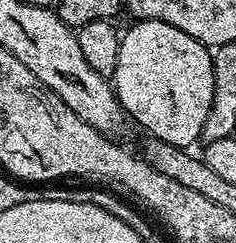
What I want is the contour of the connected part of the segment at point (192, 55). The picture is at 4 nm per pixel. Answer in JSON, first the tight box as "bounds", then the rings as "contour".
{"bounds":[112,19,215,148],"contour":[[[140,19],[131,22],[131,27],[121,36],[120,57],[112,76],[112,86],[118,104],[143,127],[147,136],[159,139],[173,147],[189,148],[202,138],[204,121],[212,109],[215,97],[214,56],[211,48],[196,41],[188,33],[176,29],[159,19]]]}

